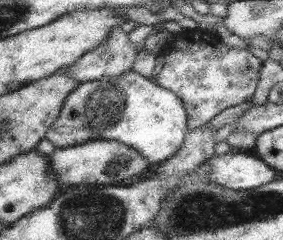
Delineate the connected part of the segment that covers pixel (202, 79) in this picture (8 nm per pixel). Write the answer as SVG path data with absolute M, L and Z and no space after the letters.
M185 31L177 35L164 56L166 57L164 71L156 75L154 82L177 92L184 99L188 113L190 113L191 130L206 126L230 107L242 105L242 103L252 100L258 91L262 67L264 67L264 61L260 57L256 57L250 50L232 47L232 45L224 43L222 39L218 37L209 38L200 31Z

